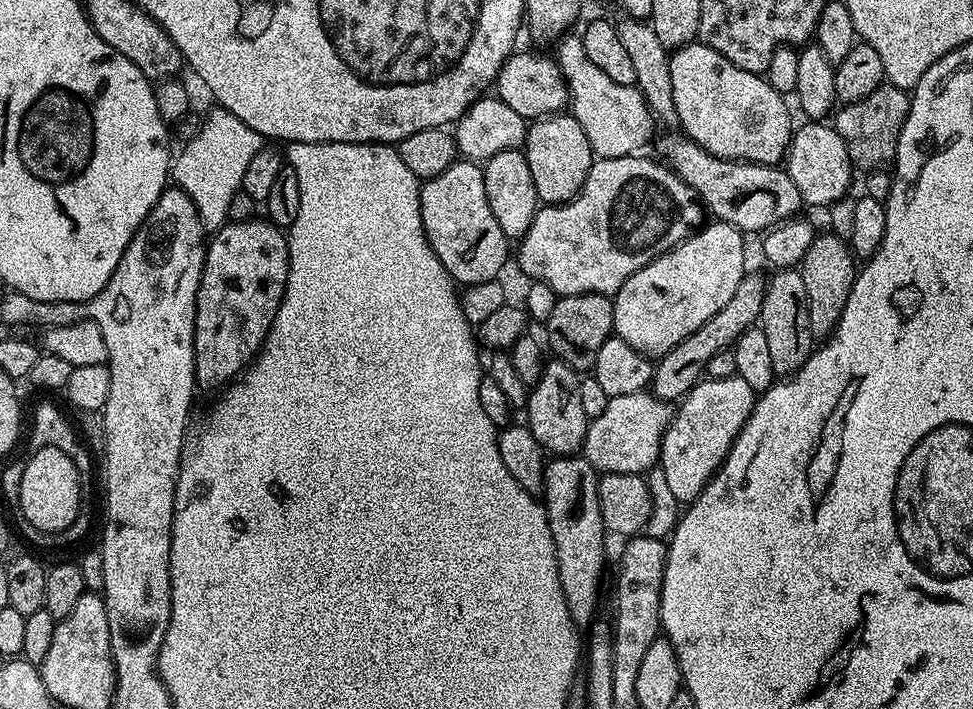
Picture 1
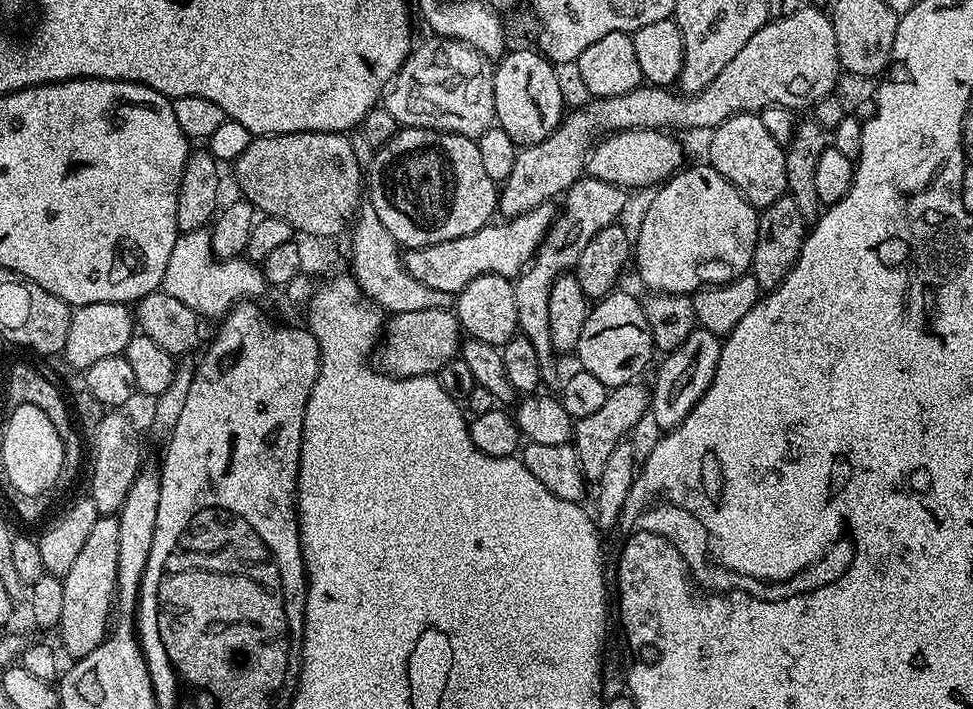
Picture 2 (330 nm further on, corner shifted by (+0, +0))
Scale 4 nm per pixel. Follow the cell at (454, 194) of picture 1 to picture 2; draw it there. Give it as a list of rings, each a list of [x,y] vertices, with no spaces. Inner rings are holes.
[[[401,127],[386,146],[371,155],[372,165],[366,168],[367,199],[382,225],[405,249],[474,234],[497,215],[498,184],[486,174],[475,139]]]

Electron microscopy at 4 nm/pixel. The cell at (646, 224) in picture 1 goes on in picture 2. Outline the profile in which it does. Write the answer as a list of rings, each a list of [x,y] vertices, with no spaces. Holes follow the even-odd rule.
[[[551,203],[538,206],[521,216],[501,219],[501,224],[489,222],[474,234],[462,238],[450,238],[446,242],[434,242],[425,248],[410,248],[403,253],[405,269],[422,285],[430,290],[447,294],[461,292],[474,278],[482,274],[498,274],[515,278],[532,263],[532,257],[540,249],[540,244],[554,219]]]

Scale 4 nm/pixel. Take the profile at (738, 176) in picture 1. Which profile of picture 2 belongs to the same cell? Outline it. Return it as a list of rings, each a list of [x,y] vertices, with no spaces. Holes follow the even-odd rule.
[[[635,128],[629,132],[611,133],[603,137],[588,153],[587,175],[602,182],[616,184],[625,190],[659,186],[669,176],[675,176],[685,163],[684,148],[672,136],[675,135],[654,128]]]

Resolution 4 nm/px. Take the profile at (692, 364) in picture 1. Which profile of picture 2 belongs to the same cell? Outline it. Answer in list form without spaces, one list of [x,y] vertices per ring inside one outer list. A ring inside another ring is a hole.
[[[633,382],[611,389],[606,402],[596,413],[575,421],[571,443],[578,454],[578,462],[584,471],[584,479],[588,482],[598,482],[602,478],[602,470],[606,467],[614,446],[618,446],[632,433],[642,416],[650,411],[652,394],[647,383]]]

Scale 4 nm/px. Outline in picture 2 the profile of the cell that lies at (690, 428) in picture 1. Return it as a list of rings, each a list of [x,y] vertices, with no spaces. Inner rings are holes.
[[[697,326],[678,346],[678,350],[667,353],[656,372],[656,381],[651,381],[650,391],[652,402],[650,410],[654,414],[655,421],[662,430],[677,428],[684,421],[686,414],[694,410],[696,403],[706,394],[714,374],[718,370],[718,358],[722,347],[721,337],[710,334],[710,330]]]

